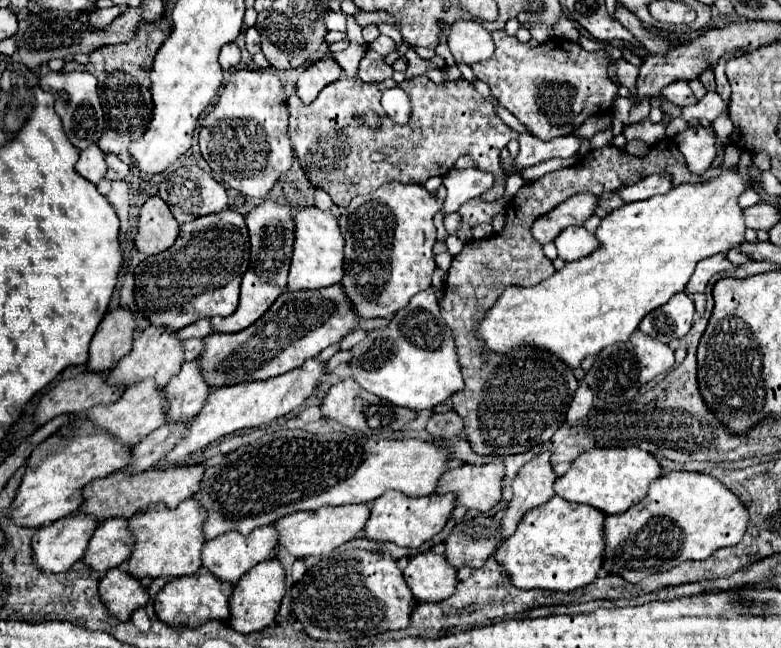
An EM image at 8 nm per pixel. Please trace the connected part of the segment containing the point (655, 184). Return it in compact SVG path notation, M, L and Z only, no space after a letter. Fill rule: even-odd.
M655 174L647 176L631 186L623 186L617 190L623 202L637 202L637 200L647 200L657 194L667 194L671 190L671 178L667 174Z

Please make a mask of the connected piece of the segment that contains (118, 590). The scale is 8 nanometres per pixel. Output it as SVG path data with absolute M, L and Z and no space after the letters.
M119 568L109 570L101 578L99 596L101 596L103 604L107 606L107 610L111 610L111 614L115 614L117 620L121 620L121 622L127 622L131 618L131 614L137 608L145 606L149 600L141 582L135 580L133 576L129 576L125 570L121 572Z

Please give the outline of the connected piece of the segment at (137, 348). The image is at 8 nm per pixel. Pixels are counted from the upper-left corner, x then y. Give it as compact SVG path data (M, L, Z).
M147 326L135 340L133 340L133 350L107 374L107 382L113 386L131 386L135 382L141 382L145 378L153 378L161 388L167 386L171 376L179 372L183 364L183 344L169 332L167 328L157 328L157 326Z

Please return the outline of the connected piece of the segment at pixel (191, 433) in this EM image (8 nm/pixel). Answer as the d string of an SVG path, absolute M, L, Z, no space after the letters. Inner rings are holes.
M309 358L299 370L291 370L291 372L277 376L277 378L243 382L243 384L235 384L235 386L223 386L219 390L215 388L209 394L203 410L191 420L187 434L183 434L183 438L177 442L175 450L171 450L171 454L165 454L161 458L161 462L163 464L183 462L195 450L201 450L207 444L211 444L223 436L229 436L241 428L263 426L263 424L279 418L283 414L293 412L295 408L299 408L303 404L303 400L313 392L313 388L321 380L323 366L325 366L325 362L319 362L317 358Z

